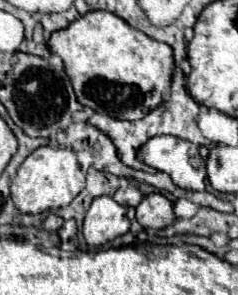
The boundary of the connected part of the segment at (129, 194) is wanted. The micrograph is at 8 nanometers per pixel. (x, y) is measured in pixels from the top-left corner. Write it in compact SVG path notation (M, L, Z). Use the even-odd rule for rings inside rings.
M129 185L127 189L119 189L119 191L113 195L113 199L115 199L119 205L125 205L125 207L137 207L139 201L143 199L143 195L141 195L141 191L139 191L137 187Z

